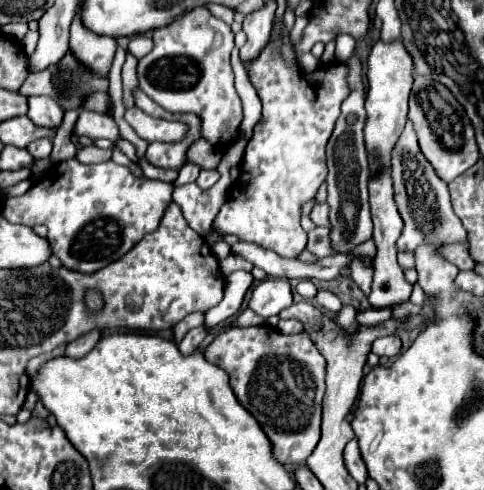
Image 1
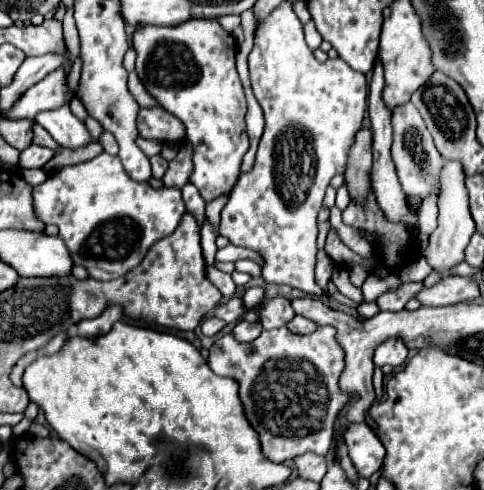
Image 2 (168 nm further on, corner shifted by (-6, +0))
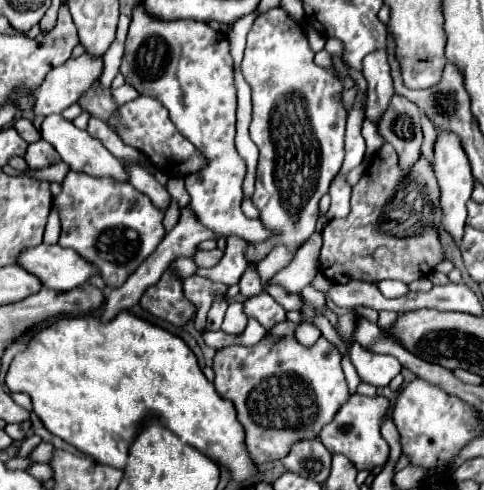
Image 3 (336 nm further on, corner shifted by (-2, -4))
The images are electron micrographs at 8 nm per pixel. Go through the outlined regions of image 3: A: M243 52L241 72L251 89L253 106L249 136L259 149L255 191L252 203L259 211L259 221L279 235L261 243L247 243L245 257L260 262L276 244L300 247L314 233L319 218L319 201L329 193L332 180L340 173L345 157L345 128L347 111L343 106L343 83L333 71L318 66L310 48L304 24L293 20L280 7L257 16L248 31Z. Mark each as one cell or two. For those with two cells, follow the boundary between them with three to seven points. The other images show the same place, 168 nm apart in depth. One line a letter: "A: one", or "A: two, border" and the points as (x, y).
A: one

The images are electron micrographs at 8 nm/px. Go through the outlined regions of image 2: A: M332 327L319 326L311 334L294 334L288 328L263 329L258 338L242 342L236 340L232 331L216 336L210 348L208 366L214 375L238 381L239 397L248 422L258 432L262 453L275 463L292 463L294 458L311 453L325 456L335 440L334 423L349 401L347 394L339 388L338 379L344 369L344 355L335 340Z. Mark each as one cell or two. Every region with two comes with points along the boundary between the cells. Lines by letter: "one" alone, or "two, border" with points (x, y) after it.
A: one

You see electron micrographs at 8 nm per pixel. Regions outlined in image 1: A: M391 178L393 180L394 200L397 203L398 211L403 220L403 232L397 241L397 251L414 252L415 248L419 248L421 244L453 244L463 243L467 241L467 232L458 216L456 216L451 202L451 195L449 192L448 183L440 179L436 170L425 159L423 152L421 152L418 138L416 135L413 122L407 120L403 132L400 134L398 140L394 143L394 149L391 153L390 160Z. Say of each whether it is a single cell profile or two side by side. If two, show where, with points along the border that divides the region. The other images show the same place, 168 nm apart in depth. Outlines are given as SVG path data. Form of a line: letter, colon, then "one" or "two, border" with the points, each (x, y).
A: one

